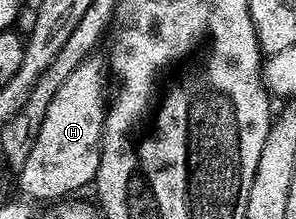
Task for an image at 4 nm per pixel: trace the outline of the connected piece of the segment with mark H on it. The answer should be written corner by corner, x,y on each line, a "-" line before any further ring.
88,57
80,63
65,85
53,93
53,101
49,101
49,109
45,109
45,121
41,121
41,133
37,133
37,141
33,141
33,149
29,152
29,161
18,168
19,187
26,198
51,199
59,201
71,197
74,191
94,180
99,168
99,149
103,141
103,86
107,79
103,76
105,63
96,57

